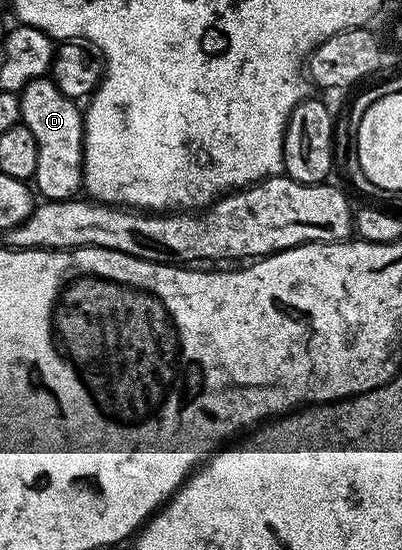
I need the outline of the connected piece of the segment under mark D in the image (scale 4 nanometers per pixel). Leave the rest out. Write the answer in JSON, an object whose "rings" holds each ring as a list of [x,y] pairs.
{"rings":[[[48,75],[26,83],[18,96],[20,120],[30,127],[34,140],[38,142],[35,192],[46,201],[75,198],[81,192],[84,179],[84,115],[81,106],[76,106],[79,104],[73,98],[62,95]]]}

